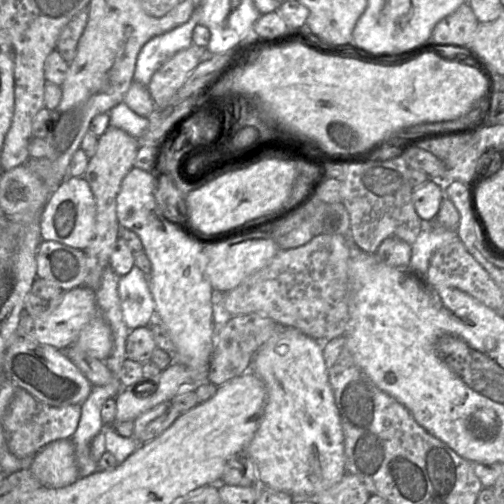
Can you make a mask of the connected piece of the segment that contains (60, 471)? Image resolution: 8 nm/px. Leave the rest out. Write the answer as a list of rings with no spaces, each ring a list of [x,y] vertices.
[[[59,439],[44,446],[33,458],[29,470],[43,487],[63,488],[79,479],[72,439]]]

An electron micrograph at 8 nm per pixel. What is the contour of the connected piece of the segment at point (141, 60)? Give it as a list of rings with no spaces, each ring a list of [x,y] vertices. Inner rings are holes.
[[[197,5],[190,19],[181,26],[155,36],[138,53],[133,81],[148,86],[153,74],[169,58],[192,45],[192,32],[201,18],[201,5]]]

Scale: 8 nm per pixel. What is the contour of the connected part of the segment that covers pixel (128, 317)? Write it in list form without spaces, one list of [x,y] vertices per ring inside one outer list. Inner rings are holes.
[[[137,267],[124,276],[118,283],[118,295],[123,320],[129,330],[146,327],[155,318],[155,305],[148,283],[148,277]]]

